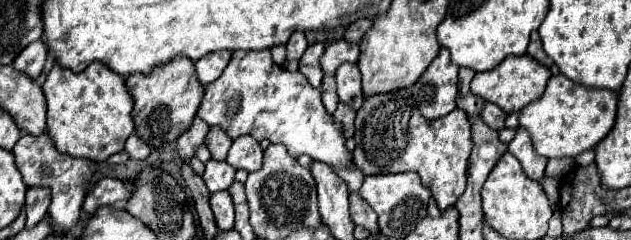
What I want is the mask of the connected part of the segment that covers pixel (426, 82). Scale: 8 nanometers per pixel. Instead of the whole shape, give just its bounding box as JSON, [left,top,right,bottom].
[413,47,459,119]

